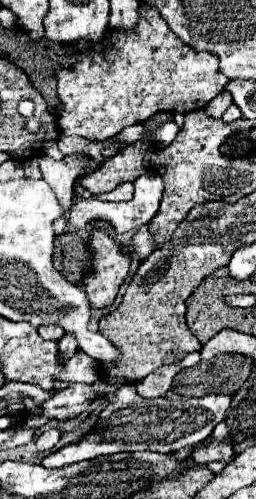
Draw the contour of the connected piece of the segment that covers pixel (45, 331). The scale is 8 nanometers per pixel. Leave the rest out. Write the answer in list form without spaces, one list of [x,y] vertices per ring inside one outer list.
[[[43,324],[43,326],[39,326],[39,334],[45,340],[55,340],[57,342],[65,334],[65,330],[59,324]]]

